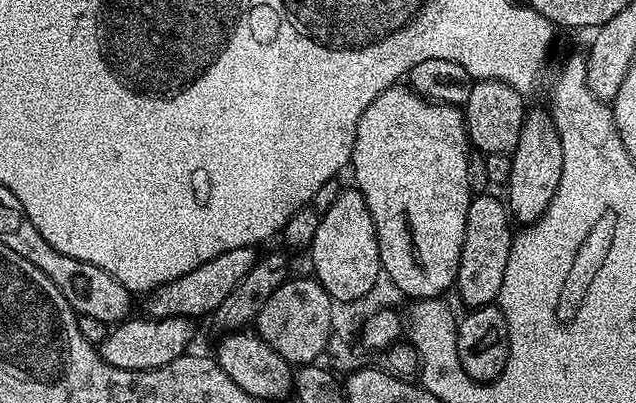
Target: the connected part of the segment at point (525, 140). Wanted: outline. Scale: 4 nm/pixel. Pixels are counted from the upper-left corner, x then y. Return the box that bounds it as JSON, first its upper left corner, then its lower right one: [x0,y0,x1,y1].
[507,108,563,226]

